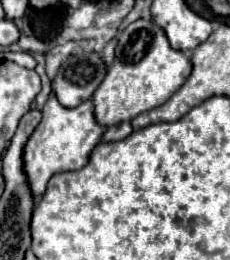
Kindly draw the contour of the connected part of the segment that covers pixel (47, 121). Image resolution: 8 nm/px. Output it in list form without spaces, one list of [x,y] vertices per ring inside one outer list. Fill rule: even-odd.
[[[50,94],[48,102],[44,106],[44,112],[42,112],[40,126],[34,130],[34,134],[30,136],[28,144],[24,146],[24,172],[28,176],[32,194],[34,196],[38,196],[38,194],[42,196],[44,190],[46,190],[48,180],[54,174],[66,172],[66,170],[80,170],[80,168],[84,168],[88,164],[90,152],[102,140],[104,130],[106,128],[96,122],[92,100],[82,102],[76,108],[64,108],[54,98],[54,94]]]

